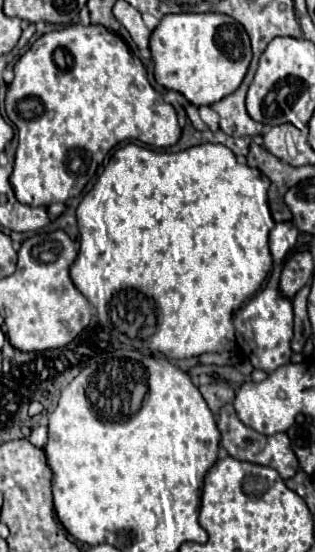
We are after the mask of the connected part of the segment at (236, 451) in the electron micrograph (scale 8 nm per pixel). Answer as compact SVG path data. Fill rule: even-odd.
M224 404L220 408L220 416L218 416L218 428L220 428L220 434L222 434L222 446L226 448L226 452L236 458L236 460L242 460L242 462L252 462L252 464L260 464L260 466L270 466L274 468L284 480L292 478L298 470L298 460L290 448L290 440L286 434L274 434L274 436L264 436L248 426L244 426L238 416L236 416L236 410L233 404Z

